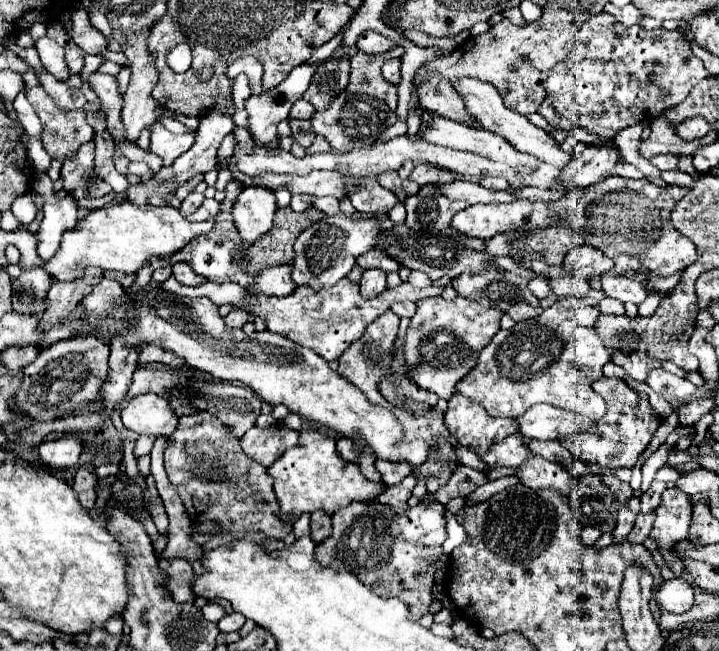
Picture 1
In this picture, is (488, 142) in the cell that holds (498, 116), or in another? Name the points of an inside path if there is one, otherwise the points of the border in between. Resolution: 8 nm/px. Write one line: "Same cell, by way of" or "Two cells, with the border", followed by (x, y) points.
Two cells, with the border (481, 127), (503, 137), (517, 151), (538, 158)

